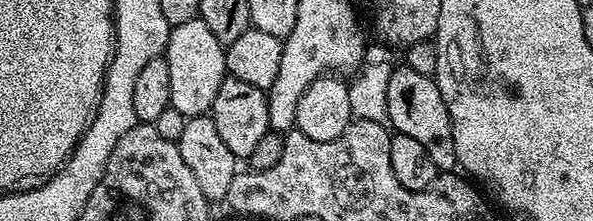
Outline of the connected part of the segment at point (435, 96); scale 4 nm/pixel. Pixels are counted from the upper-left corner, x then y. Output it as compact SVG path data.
M404 66L394 67L391 82L387 84L387 114L392 131L402 132L407 134L407 138L420 142L431 162L435 162L438 173L449 174L458 167L451 114L447 110L447 102L443 102L443 94L439 94L434 77Z

